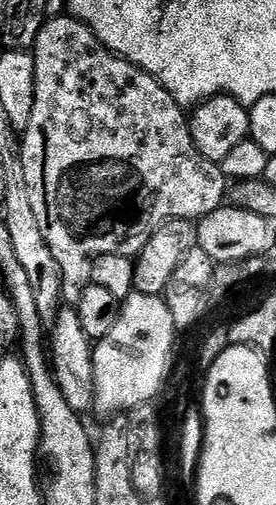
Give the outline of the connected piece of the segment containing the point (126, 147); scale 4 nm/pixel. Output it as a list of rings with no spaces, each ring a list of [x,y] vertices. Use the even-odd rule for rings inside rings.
[[[50,16],[41,26],[31,50],[35,63],[35,107],[31,107],[31,119],[20,134],[21,158],[23,172],[27,175],[27,191],[31,195],[31,208],[35,211],[35,219],[39,221],[39,231],[43,231],[43,239],[53,258],[61,267],[66,265],[81,265],[92,262],[94,257],[103,255],[123,255],[136,258],[137,254],[147,247],[151,235],[160,225],[169,221],[196,222],[202,217],[211,215],[211,211],[222,208],[225,201],[225,185],[227,178],[221,172],[221,166],[216,161],[207,159],[195,147],[189,130],[189,117],[186,110],[161,84],[145,69],[140,69],[130,61],[125,61],[118,53],[112,53],[79,17]]]

